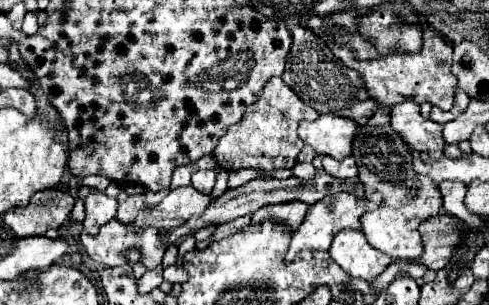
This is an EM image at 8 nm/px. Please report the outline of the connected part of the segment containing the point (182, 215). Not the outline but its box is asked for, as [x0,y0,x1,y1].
[133,187,213,227]

